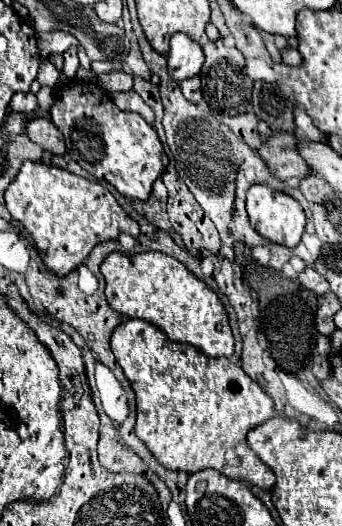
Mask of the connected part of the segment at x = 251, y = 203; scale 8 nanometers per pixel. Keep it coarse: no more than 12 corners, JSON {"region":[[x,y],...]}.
{"region":[[267,184],[247,192],[251,226],[269,242],[293,248],[305,212]]}

